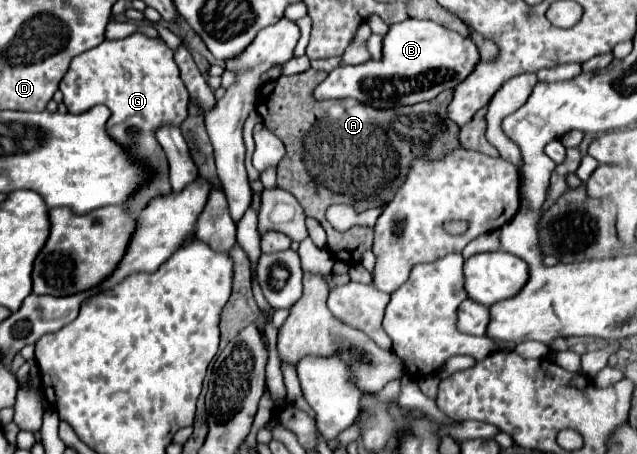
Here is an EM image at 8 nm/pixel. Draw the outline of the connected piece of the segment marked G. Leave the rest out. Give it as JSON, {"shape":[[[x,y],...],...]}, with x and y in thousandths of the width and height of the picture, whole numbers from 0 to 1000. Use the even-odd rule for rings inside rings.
{"shape":[[[210,70],[192,88],[163,88],[113,132],[94,181],[94,198],[100,207],[100,229],[113,251],[126,251],[148,229],[170,233],[176,247],[170,291],[210,344],[223,348],[235,370],[242,370],[239,401],[207,436],[204,463],[220,467],[239,427],[257,427],[267,419],[264,357],[254,322],[245,313],[242,286],[254,273],[283,278],[295,256],[298,207],[283,176],[270,110],[254,88],[232,84],[223,70]]]}

